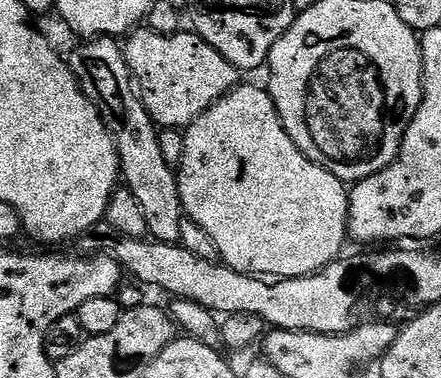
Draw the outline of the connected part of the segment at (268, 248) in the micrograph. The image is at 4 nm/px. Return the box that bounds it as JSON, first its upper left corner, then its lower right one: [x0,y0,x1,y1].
[177,86,349,279]

